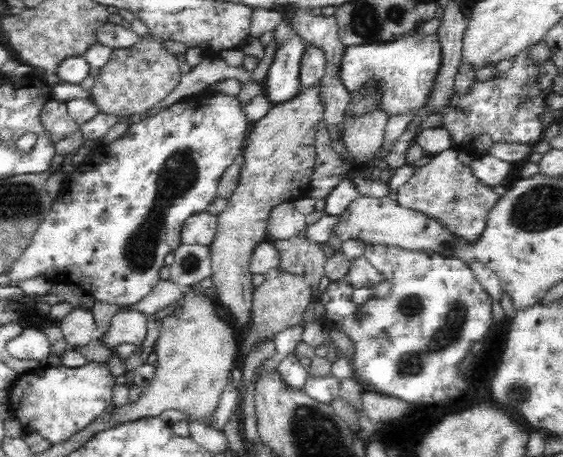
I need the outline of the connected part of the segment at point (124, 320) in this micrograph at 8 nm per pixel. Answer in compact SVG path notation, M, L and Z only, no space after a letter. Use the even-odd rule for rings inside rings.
M120 307L120 310L110 319L110 325L106 327L106 333L97 333L102 347L112 352L118 345L130 343L141 349L146 337L147 315L134 308Z

